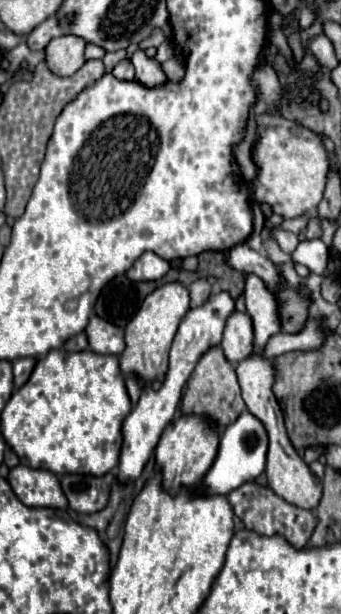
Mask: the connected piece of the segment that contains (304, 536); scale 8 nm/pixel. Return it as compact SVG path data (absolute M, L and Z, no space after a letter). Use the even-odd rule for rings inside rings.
M248 482L248 484L242 484L240 488L232 490L230 504L234 510L242 510L242 512L238 512L238 516L244 522L246 530L254 530L256 534L262 534L262 536L276 536L276 534L286 536L294 548L304 548L316 526L316 518L312 512L284 502L268 486L258 486L256 482Z

